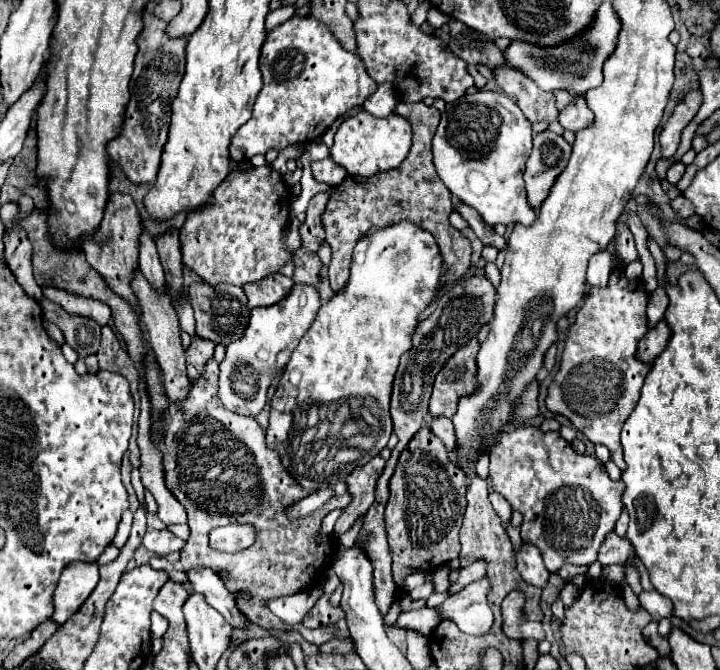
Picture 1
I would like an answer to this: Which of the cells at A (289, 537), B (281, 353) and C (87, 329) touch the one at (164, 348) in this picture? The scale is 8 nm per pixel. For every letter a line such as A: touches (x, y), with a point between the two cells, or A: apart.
A: touches (186, 394)
B: apart
C: apart

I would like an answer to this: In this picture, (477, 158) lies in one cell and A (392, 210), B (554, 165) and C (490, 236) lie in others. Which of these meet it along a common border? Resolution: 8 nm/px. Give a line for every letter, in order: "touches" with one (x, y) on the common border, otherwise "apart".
A: touches (433, 159)
B: touches (532, 146)
C: touches (477, 212)

